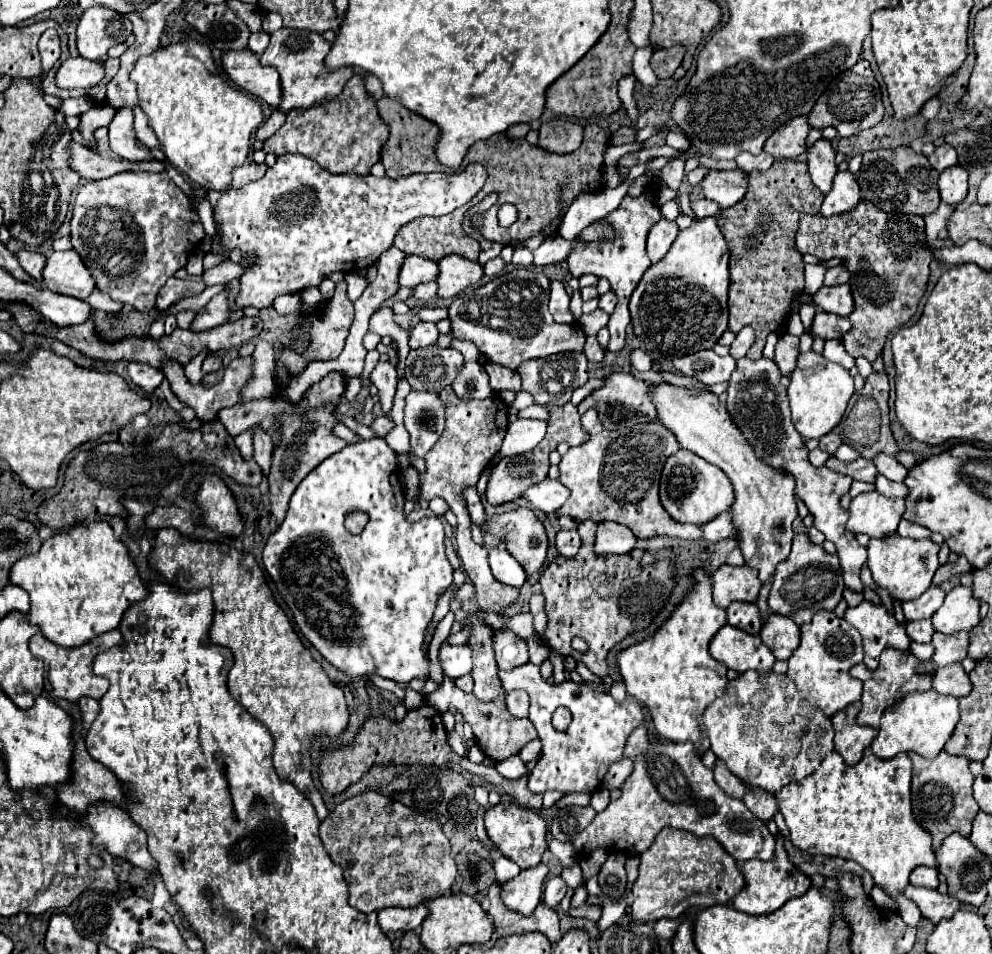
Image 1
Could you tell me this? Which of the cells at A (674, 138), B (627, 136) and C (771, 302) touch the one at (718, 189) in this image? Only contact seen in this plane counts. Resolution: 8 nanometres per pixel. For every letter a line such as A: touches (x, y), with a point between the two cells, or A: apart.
A: apart
B: apart
C: touches (742, 197)

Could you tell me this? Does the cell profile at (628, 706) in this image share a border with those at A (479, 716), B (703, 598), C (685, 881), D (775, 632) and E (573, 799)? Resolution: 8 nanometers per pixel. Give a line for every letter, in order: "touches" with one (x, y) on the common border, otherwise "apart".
A: touches (534, 726)
B: touches (637, 700)
C: apart
D: apart
E: touches (576, 792)

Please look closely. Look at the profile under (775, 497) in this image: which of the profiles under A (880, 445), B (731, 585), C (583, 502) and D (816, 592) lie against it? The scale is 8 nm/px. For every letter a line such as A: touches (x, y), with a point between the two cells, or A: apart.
A: apart
B: touches (755, 571)
C: touches (670, 432)
D: touches (785, 558)

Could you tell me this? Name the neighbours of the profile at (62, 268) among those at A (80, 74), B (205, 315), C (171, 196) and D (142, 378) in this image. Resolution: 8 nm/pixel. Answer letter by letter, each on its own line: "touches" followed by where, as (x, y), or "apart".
A: apart
B: apart
C: touches (86, 266)
D: apart

